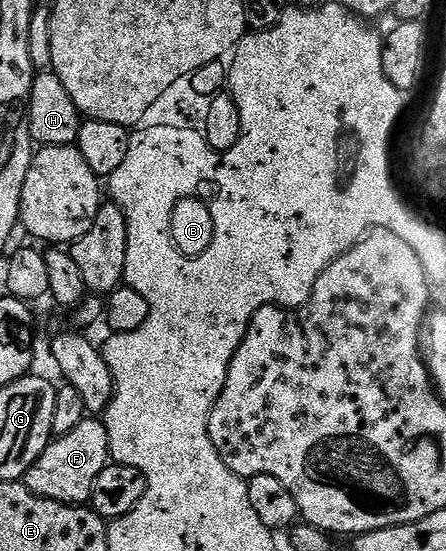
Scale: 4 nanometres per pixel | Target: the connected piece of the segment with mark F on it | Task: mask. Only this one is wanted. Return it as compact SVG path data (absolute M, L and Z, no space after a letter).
M86 419L70 431L70 435L62 435L49 441L48 446L38 455L22 480L34 495L54 499L67 505L87 506L92 500L94 479L102 475L102 471L110 464L108 436L103 420Z

